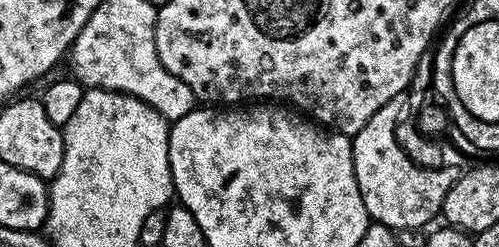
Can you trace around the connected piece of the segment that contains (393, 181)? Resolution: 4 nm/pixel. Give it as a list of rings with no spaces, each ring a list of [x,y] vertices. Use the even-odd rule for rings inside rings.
[[[404,94],[394,96],[352,138],[352,159],[354,160],[354,176],[358,180],[358,192],[362,192],[362,204],[366,204],[366,212],[369,219],[374,222],[380,222],[383,226],[398,230],[418,230],[427,227],[427,222],[432,217],[439,215],[444,208],[446,192],[450,192],[454,181],[454,174],[451,169],[432,169],[426,166],[420,166],[418,162],[406,153],[396,139],[396,125],[402,118],[402,111],[406,106]]]

